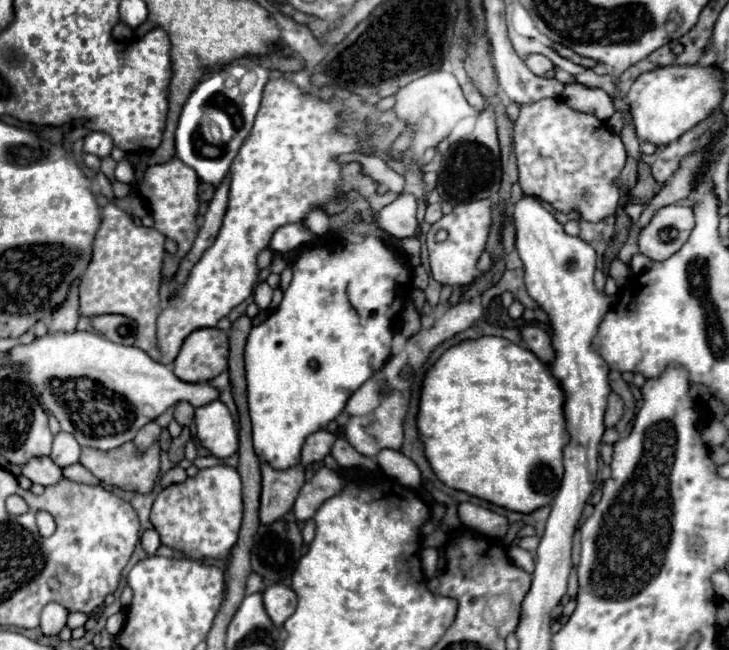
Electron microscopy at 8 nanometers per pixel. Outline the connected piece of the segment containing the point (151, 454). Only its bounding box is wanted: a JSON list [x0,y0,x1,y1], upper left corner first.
[81,440,159,494]

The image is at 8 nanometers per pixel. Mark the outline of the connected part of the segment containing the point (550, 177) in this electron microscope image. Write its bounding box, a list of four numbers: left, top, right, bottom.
[513,100,627,222]

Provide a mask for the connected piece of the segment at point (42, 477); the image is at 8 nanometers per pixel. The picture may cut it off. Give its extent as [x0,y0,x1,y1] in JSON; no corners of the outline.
[23,456,63,486]

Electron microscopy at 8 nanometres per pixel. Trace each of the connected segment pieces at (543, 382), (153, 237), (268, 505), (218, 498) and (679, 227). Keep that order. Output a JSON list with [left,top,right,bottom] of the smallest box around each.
[[417,336,569,514],[79,202,165,360],[259,464,305,524],[151,466,243,560],[637,204,695,262]]

